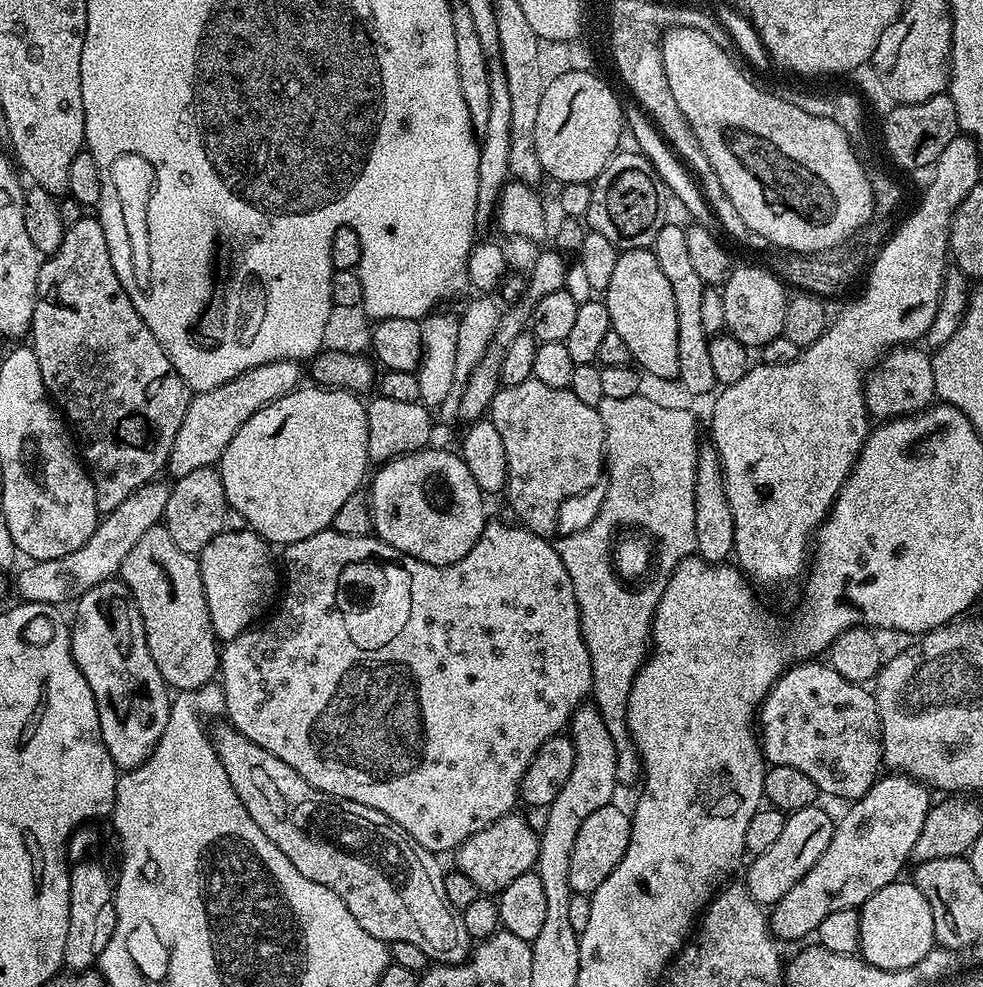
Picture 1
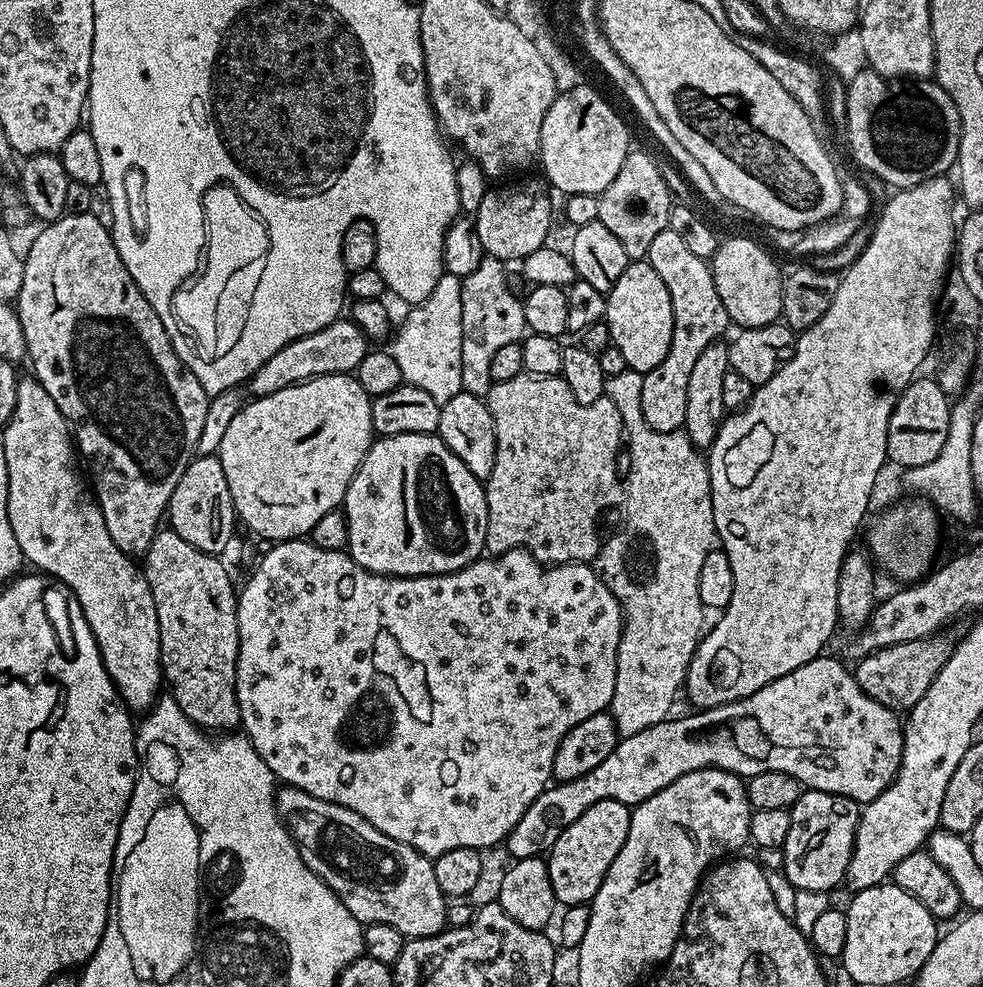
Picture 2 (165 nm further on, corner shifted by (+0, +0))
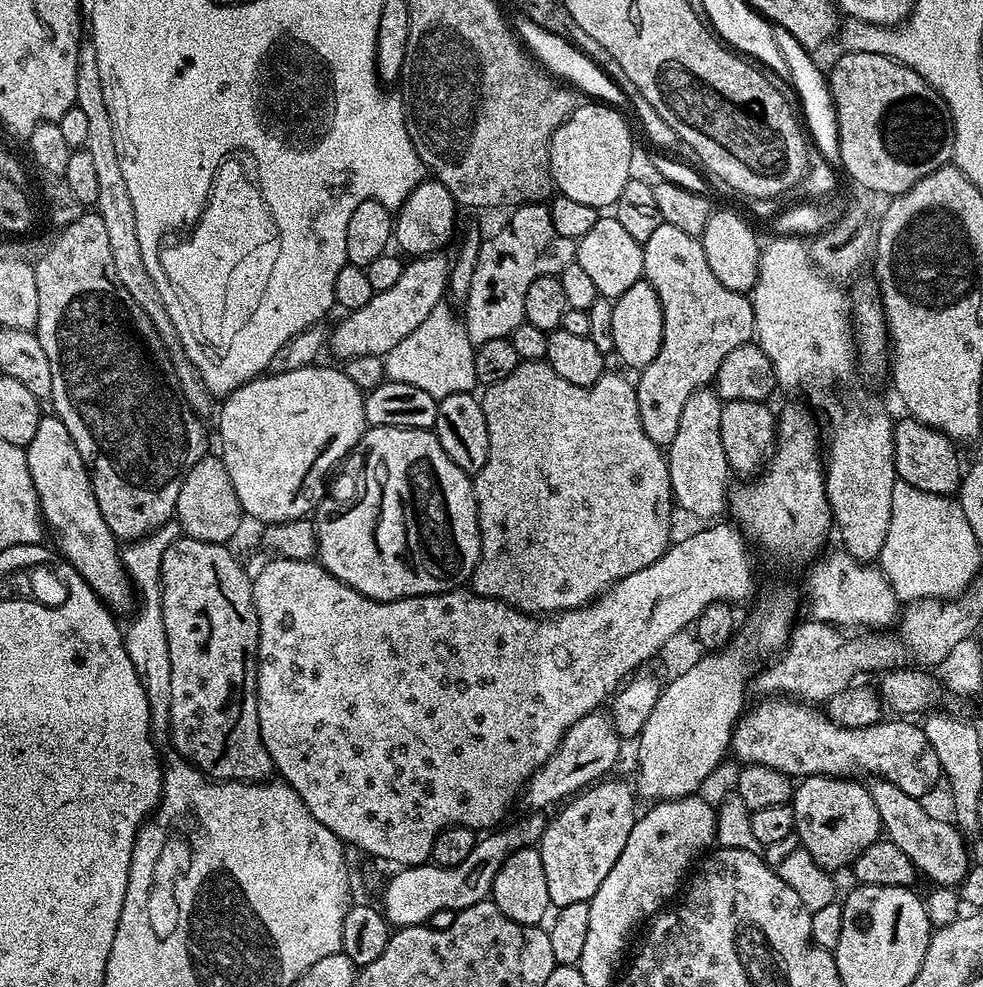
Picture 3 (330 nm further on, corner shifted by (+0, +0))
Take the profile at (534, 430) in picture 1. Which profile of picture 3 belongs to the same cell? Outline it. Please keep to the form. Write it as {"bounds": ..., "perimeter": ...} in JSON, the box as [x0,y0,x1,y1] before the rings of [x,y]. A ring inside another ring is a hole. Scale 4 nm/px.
{"bounds":[470,360,674,614],"perimeter":[[[526,360],[514,370],[514,374],[509,374],[508,377],[502,378],[502,382],[494,382],[493,384],[487,385],[487,387],[483,389],[483,392],[484,396],[481,395],[479,397],[479,402],[482,410],[486,414],[486,434],[490,434],[490,446],[488,447],[486,466],[482,466],[482,470],[475,473],[472,482],[472,489],[476,495],[476,513],[478,514],[478,522],[480,523],[480,557],[476,563],[476,568],[472,572],[470,581],[471,591],[477,592],[479,596],[485,596],[491,600],[501,600],[502,603],[509,604],[512,608],[517,608],[519,612],[527,612],[529,614],[569,612],[570,610],[581,608],[597,600],[603,592],[608,591],[612,585],[617,584],[622,578],[626,578],[630,574],[634,574],[638,570],[650,566],[663,552],[668,551],[670,547],[668,535],[672,532],[672,508],[674,509],[674,497],[672,487],[670,486],[670,474],[668,473],[668,457],[662,451],[661,445],[650,442],[646,430],[642,428],[642,418],[638,416],[636,386],[631,379],[627,380],[626,377],[619,376],[618,373],[608,370],[598,378],[598,382],[594,382],[588,388],[586,386],[574,386],[574,382],[566,382],[566,378],[561,378],[559,374],[554,374],[554,370],[547,362],[542,360]]]}

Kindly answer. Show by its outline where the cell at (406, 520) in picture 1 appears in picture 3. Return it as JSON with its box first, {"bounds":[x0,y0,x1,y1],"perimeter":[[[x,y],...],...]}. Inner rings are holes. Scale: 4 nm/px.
{"bounds":[314,427,480,600],"perimeter":[[[369,427],[352,449],[343,468],[344,473],[337,478],[336,485],[333,488],[331,485],[330,498],[321,500],[314,509],[314,523],[318,538],[318,563],[330,574],[334,574],[334,578],[338,578],[346,586],[358,590],[358,594],[371,600],[401,600],[411,596],[451,592],[471,581],[472,572],[480,557],[480,523],[476,513],[476,495],[472,489],[473,477],[458,466],[454,466],[454,462],[450,462],[446,450],[442,450],[438,442],[435,431],[427,428]]]}

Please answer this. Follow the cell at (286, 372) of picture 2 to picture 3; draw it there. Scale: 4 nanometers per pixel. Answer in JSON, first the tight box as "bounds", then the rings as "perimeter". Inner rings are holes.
{"bounds":[326,254,449,362],"perimeter":[[[444,254],[409,259],[402,270],[402,278],[398,278],[396,285],[390,286],[390,290],[375,292],[366,306],[348,312],[345,320],[337,322],[336,329],[330,332],[326,340],[330,352],[332,348],[340,362],[362,358],[362,354],[385,357],[402,338],[413,333],[445,299],[449,267],[449,257],[444,257]]]}

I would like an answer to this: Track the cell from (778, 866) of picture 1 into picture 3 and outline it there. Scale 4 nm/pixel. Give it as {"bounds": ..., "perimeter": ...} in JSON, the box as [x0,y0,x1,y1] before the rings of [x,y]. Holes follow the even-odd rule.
{"bounds":[792,776,882,870],"perimeter":[[[806,776],[795,785],[792,799],[792,813],[796,823],[795,835],[800,836],[802,848],[809,852],[810,857],[818,866],[827,870],[834,868],[847,869],[874,841],[881,839],[882,825],[874,799],[868,793],[863,783],[855,784],[855,779],[841,778],[839,776]]]}

